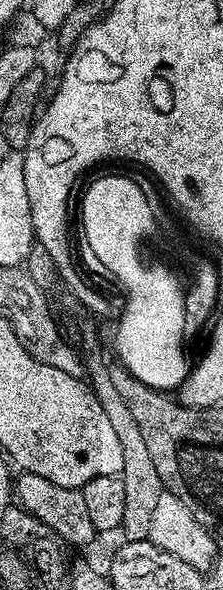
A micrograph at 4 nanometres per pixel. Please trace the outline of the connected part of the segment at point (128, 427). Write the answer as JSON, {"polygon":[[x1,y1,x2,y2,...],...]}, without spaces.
{"polygon":[[33,243,26,261,26,271,29,278,42,290,50,301,50,307,55,315,56,324,64,341,80,353,90,381,92,393,102,402,102,410,106,410,106,419,114,426,114,434,118,434,118,442,122,445,122,470,119,476,126,486,126,514,122,532,128,540,146,540,151,537,154,526,154,510,158,506,158,498,166,491,162,478,158,478,158,469,150,458,150,449,142,438,142,430,138,430,138,422,134,422,134,414,130,414,130,406,126,406,126,398,118,394,112,381,109,365,104,365,104,356,100,353,100,332,96,329,96,320,91,316,89,305,80,299,64,285,60,271,54,266,54,258,46,254,46,246]]}

